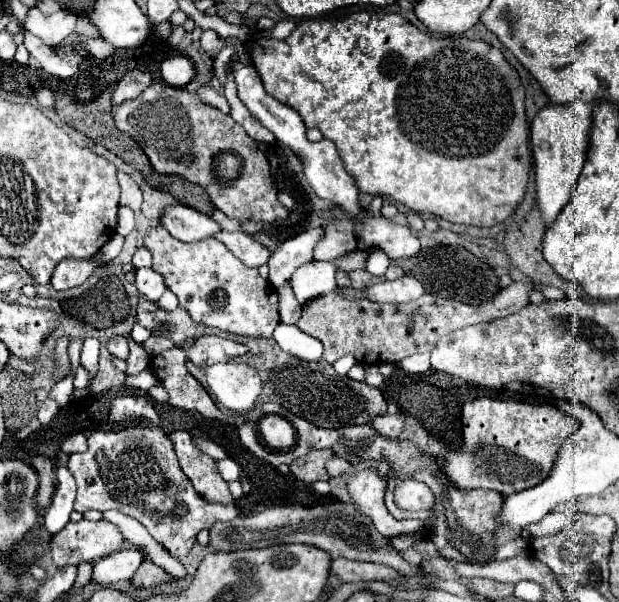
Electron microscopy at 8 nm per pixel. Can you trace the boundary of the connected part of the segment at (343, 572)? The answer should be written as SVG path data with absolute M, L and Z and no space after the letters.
M345 558L333 560L331 572L337 574L343 582L373 582L373 580L395 580L403 574L385 564L373 562L351 562Z

